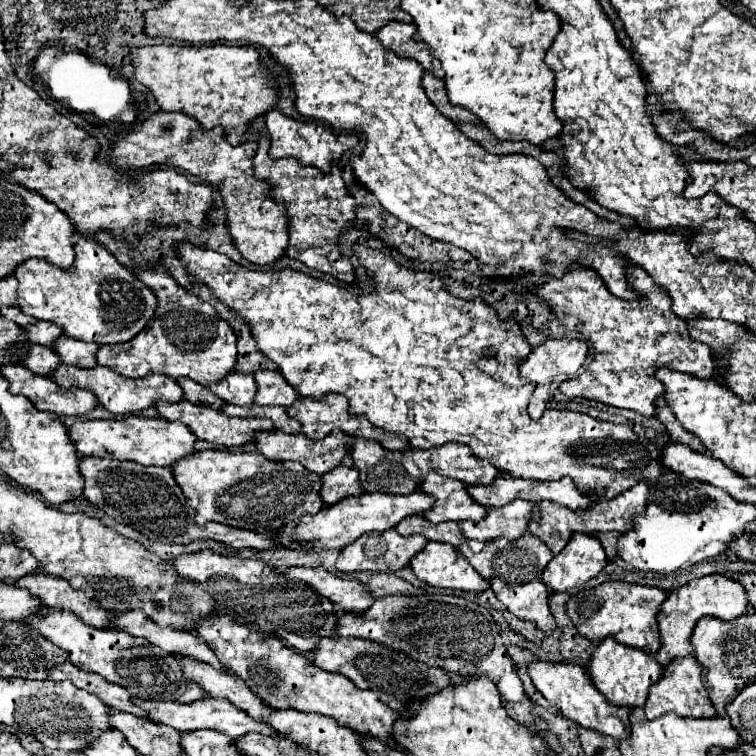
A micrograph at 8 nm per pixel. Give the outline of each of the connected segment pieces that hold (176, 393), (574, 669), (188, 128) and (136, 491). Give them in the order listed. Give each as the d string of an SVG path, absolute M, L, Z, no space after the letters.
M61 364L61 368L55 368L51 374L49 374L59 386L63 388L85 388L85 390L91 390L99 404L103 408L107 408L111 414L115 416L121 416L121 414L133 414L133 412L139 412L143 408L149 408L153 406L155 402L159 400L167 400L167 402L179 402L183 398L183 392L181 392L181 386L169 378L169 376L163 376L163 374L151 374L151 376L145 376L145 378L125 378L121 374L117 374L115 370L111 368L105 368L105 366L95 366L95 368L77 368L77 366L65 366Z
M535 660L529 664L527 670L529 670L529 676L531 676L535 688L551 702L551 706L557 706L565 718L569 718L585 728L613 736L615 740L629 736L629 730L627 730L629 708L619 708L619 706L609 704L605 700L605 696L601 696L601 692L597 692L597 688L593 686L587 670L583 666Z
M159 112L149 116L139 132L117 134L117 142L113 142L113 152L109 154L109 162L119 168L139 168L139 166L175 166L181 168L195 178L215 186L227 202L227 224L239 252L253 264L273 264L281 256L285 256L287 232L285 224L285 204L277 202L271 196L271 186L265 180L257 180L253 176L253 156L257 152L257 142L243 142L239 146L231 146L225 140L221 128L205 130L197 124L197 120L175 114L175 112Z
M81 458L79 462L81 474L85 478L83 496L101 508L105 514L109 514L115 520L121 520L121 524L127 524L147 536L153 542L175 542L175 544L189 544L195 540L217 540L223 542L235 550L241 548L275 548L277 544L269 538L271 532L249 532L241 528L231 528L225 524L209 522L205 526L199 526L195 522L195 514L189 508L189 502L185 500L181 488L175 484L173 474L169 468L157 468L157 466L141 466L133 462L119 462L113 458Z

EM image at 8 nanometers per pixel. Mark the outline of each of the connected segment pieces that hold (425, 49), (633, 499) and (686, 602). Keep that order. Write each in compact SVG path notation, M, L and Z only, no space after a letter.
M393 22L381 28L375 36L385 44L385 48L393 50L401 58L413 58L417 60L423 70L433 72L437 78L443 78L443 68L439 60L431 54L429 46L423 42L413 40L415 34L415 24L403 24L403 22Z
M637 484L629 488L627 492L615 496L613 500L599 500L597 504L591 504L589 508L571 510L553 502L541 502L541 504L535 504L535 508L539 510L539 520L531 518L527 530L535 534L537 538L541 538L551 548L553 554L559 554L569 542L571 534L575 532L585 532L585 534L597 534L597 532L607 532L607 530L615 530L621 534L629 532L629 528L633 528L633 518L637 514L643 514L647 508L647 494L649 494L649 486Z
M709 574L697 580L691 580L689 584L673 590L667 594L665 602L661 604L657 612L657 622L659 622L659 632L661 632L661 648L655 654L655 660L661 666L667 666L675 658L681 658L685 654L693 652L691 646L691 632L701 616L715 616L719 620L735 620L737 616L745 614L749 608L745 588L721 574Z

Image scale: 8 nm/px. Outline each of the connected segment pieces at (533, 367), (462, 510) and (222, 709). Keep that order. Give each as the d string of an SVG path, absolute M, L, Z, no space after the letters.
M561 338L561 340L547 340L543 344L539 344L537 348L533 348L533 352L527 356L527 360L519 366L519 372L523 378L529 378L533 382L537 382L537 390L535 396L531 396L531 404L527 406L527 412L533 420L539 420L547 408L547 400L549 400L549 384L553 382L555 376L559 374L577 374L579 368L583 366L583 362L587 360L589 348L583 340L577 338Z
M429 472L419 482L419 490L435 498L433 508L423 514L427 520L433 520L433 524L445 520L481 520L487 514L485 506L469 498L465 484L449 480L447 476L437 476L437 472Z
M133 698L133 702L137 702L137 706L143 706L149 714L149 720L157 722L157 724L165 724L165 726L171 726L179 732L193 732L193 730L219 730L219 732L225 732L233 738L241 738L249 732L259 732L259 734L275 734L277 732L263 720L253 720L247 712L241 712L237 710L237 706L233 706L229 700L211 700L211 698L205 698L205 700L199 700L199 702L193 702L193 704L179 704L179 702L159 702L159 700L139 700L139 698Z

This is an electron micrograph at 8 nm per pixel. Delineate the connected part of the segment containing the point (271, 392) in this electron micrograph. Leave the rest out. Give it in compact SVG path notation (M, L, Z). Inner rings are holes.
M259 370L253 374L257 380L255 404L259 406L291 406L297 398L297 390L287 384L281 372Z

